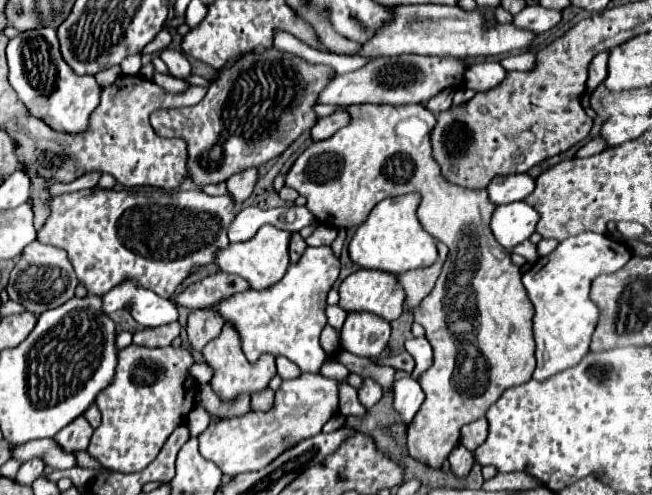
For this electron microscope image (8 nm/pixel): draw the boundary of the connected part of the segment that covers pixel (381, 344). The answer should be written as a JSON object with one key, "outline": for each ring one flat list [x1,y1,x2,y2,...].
{"outline":[[353,311,347,315,341,339,343,349,359,357,375,359,387,347,391,335,391,325,373,313]]}

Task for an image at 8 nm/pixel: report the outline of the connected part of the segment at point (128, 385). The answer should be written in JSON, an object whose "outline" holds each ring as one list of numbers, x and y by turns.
{"outline":[[131,343,121,349,115,381,95,401,101,411,101,425,93,431,87,453,99,461,101,467,119,473,137,473,145,469,157,457,173,429,183,425,187,413,195,407,195,379,191,407,187,399,191,365,193,355,183,345,149,349]]}

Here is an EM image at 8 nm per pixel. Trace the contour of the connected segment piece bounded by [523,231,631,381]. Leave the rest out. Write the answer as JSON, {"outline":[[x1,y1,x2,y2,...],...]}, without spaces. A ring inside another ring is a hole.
{"outline":[[585,231,585,233,579,233,575,237,569,237,569,239,561,241,559,247,551,255,541,257,523,275,523,285,525,285,525,289,529,293,531,303,535,305,533,333,535,333,535,359,537,359,537,369,533,373,533,379,545,381,551,375,555,375,559,371,565,371,565,369,569,369,573,365,577,365,585,357,585,353,589,351,589,345,591,345,591,335,593,335,595,325,597,325,597,319,599,319,599,309,597,309,597,305,589,297,589,289,591,289,593,279,599,273,613,273,613,271,621,269,625,265,625,261,629,261,629,259,631,259,631,251,629,251,629,247,625,243,613,241,613,239,609,239,607,235,601,235,601,233],[545,351,549,353,549,361,543,361,541,359,541,355]]}

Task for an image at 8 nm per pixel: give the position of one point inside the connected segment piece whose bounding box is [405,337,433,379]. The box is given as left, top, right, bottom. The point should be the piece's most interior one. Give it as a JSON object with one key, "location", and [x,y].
{"location":[420,349]}

